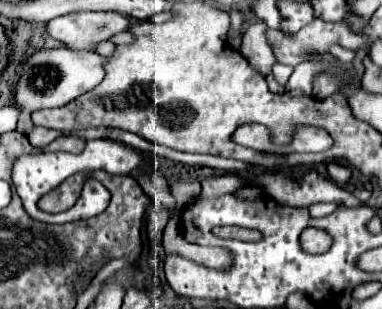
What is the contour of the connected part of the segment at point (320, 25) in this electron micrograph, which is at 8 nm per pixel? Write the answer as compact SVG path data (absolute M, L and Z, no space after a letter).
M312 21L310 25L302 27L300 33L294 37L286 37L276 29L266 29L266 39L272 47L272 53L278 63L284 65L294 65L306 59L306 53L316 51L324 53L328 47L340 45L346 49L360 49L364 39L356 35L348 25L344 23L324 23L324 21Z

